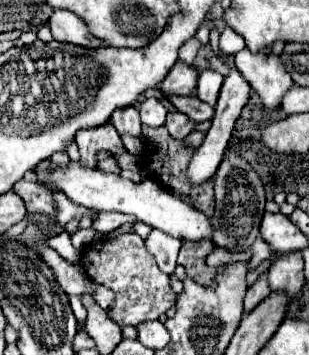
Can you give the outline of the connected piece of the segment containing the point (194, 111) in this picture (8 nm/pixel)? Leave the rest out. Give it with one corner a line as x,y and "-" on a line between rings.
164,95
164,97
176,107
176,111
188,115
196,123
212,119
212,115
214,115
214,109
208,103
200,101
198,97
178,97
178,95

